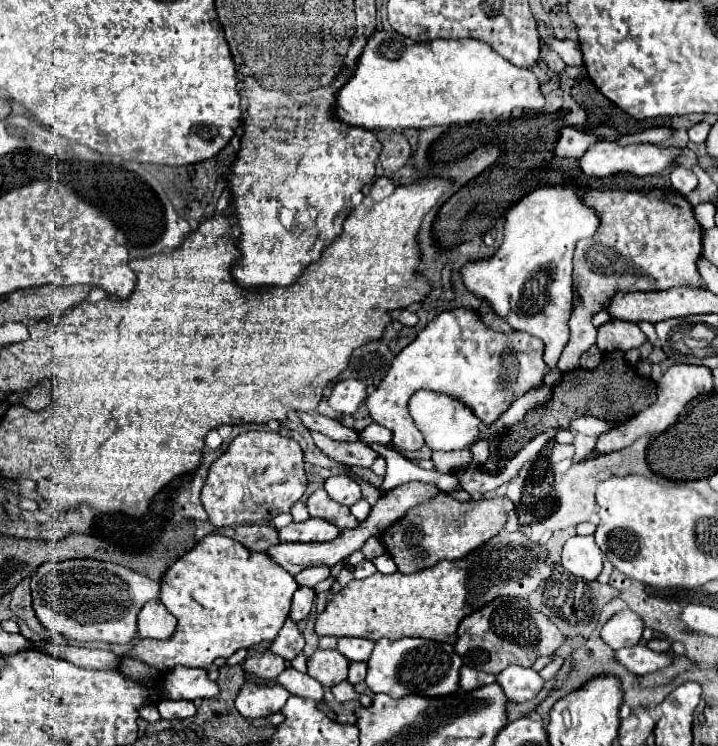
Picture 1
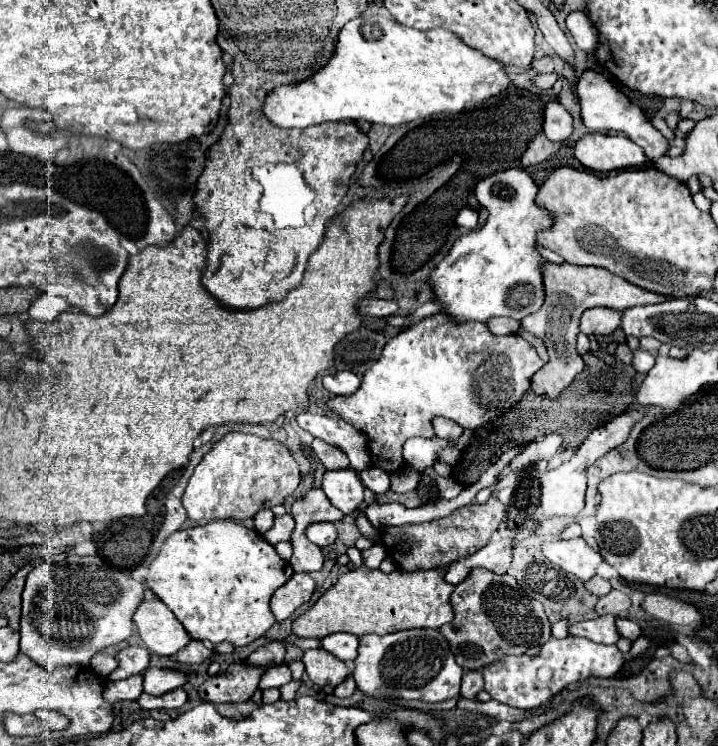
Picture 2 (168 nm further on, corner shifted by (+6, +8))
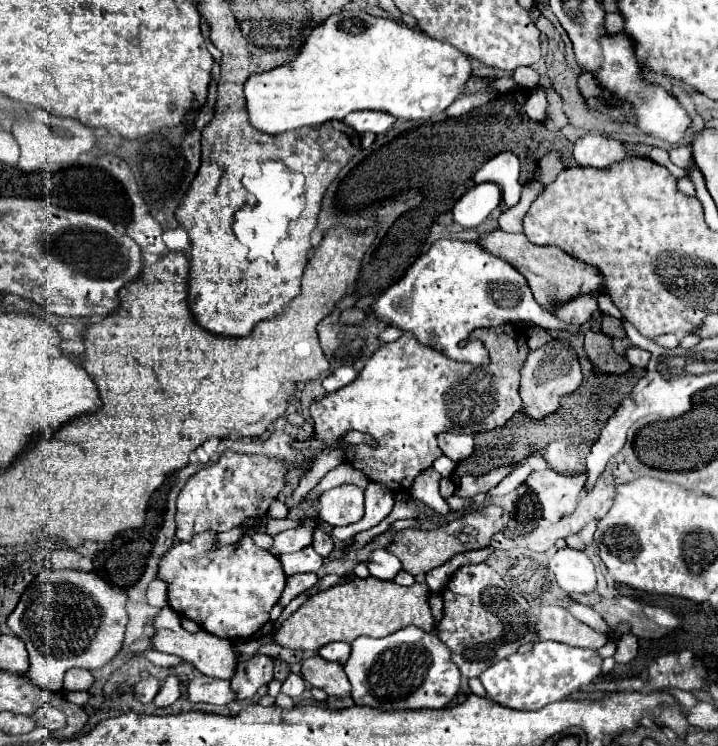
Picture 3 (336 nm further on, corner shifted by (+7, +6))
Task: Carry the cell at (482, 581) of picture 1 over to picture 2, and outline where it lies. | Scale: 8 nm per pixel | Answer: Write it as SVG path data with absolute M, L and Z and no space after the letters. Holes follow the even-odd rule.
M445 565L411 573L401 569L383 573L379 569L357 567L341 575L309 611L293 621L293 633L297 637L323 639L337 631L363 637L367 633L387 635L415 627L439 629L451 621L451 593L453 585L445 581Z

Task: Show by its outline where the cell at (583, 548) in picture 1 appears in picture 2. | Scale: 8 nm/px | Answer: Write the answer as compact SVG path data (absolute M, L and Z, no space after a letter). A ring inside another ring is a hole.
M581 537L551 541L541 549L545 559L549 559L561 571L579 577L581 581L589 581L597 573L597 565L601 563L601 555L593 551Z

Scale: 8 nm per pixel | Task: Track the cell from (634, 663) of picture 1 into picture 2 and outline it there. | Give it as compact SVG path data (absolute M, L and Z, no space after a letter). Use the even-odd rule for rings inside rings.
M551 637L541 647L541 653L535 655L535 657L529 657L529 655L519 655L519 657L507 655L507 657L501 657L499 661L493 661L491 665L487 665L487 669L483 669L485 691L499 703L505 703L505 705L511 705L511 707L517 707L517 709L533 709L533 707L543 705L547 699L551 699L551 695L559 693L563 687L567 687L571 683L589 679L591 675L595 675L595 677L613 677L615 673L621 671L625 661L627 661L627 655L623 655L617 649L617 645L593 643L593 641L587 641L587 639L581 639L581 637L567 637L567 639Z

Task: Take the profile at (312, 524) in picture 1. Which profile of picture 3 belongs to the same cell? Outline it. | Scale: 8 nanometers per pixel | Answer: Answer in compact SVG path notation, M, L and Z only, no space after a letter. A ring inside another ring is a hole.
M320 529L314 531L312 539L314 539L314 541L312 541L312 547L314 547L314 551L316 551L320 557L326 557L326 555L334 549L334 539L332 539L328 533L320 531Z

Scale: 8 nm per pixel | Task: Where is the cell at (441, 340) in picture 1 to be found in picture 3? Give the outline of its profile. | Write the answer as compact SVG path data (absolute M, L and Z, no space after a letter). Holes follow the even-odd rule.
M506 323L494 329L476 329L470 339L484 341L490 353L488 367L452 361L418 343L410 333L380 345L350 387L328 393L310 405L314 433L306 441L294 441L292 447L300 451L326 451L330 447L342 447L342 437L350 429L370 433L378 441L378 447L346 445L342 447L346 463L362 471L374 483L404 481L404 485L388 485L394 493L408 491L414 479L438 459L440 447L436 437L440 433L472 435L490 431L504 425L522 409L518 387L520 367L530 351L526 335L522 339L522 331Z

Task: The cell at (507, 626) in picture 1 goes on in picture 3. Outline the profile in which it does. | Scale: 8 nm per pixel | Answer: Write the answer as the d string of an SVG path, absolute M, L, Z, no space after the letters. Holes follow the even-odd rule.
M484 563L466 565L466 567L460 567L458 571L454 571L454 575L448 579L448 583L440 589L440 595L444 601L444 617L438 625L438 637L450 647L456 667L468 679L478 677L486 667L516 653L520 645L532 643L532 639L534 639L534 631L532 631L534 611L532 611L532 607L528 605L528 601L522 595L508 589L506 583L502 581L502 577L492 567L488 567Z

